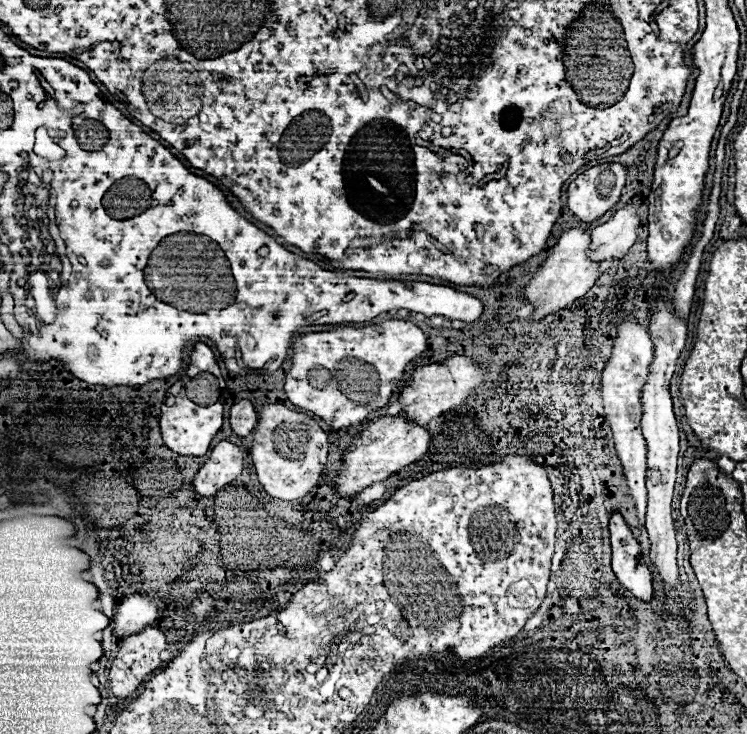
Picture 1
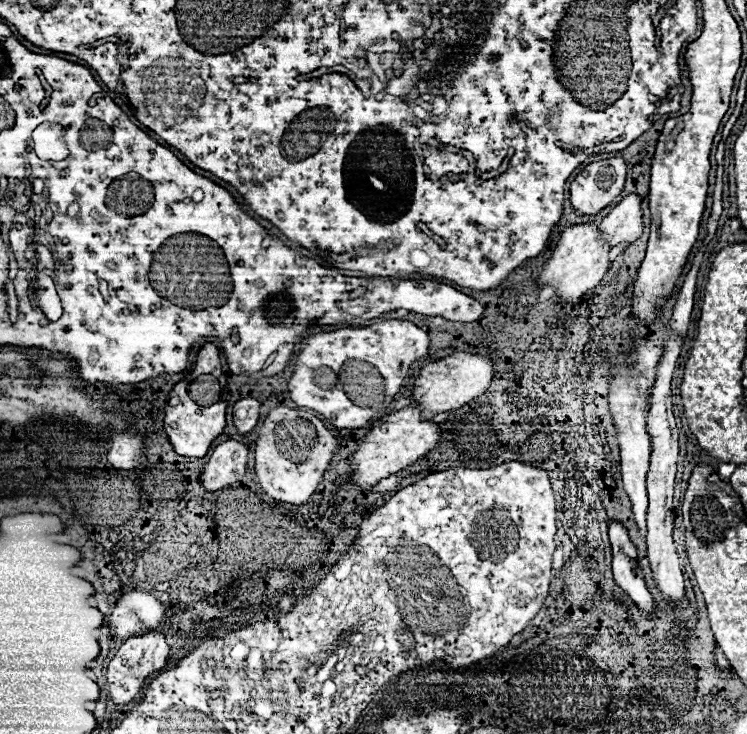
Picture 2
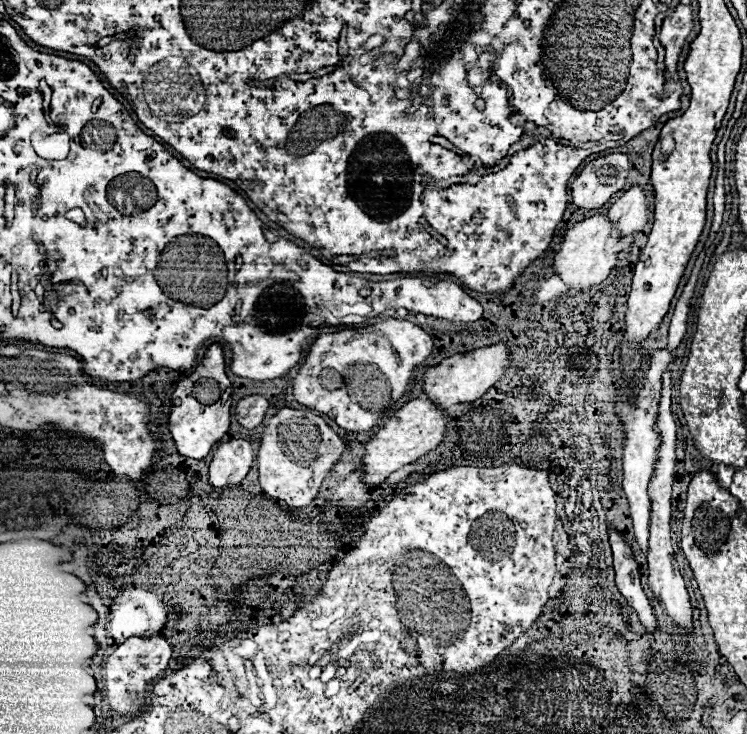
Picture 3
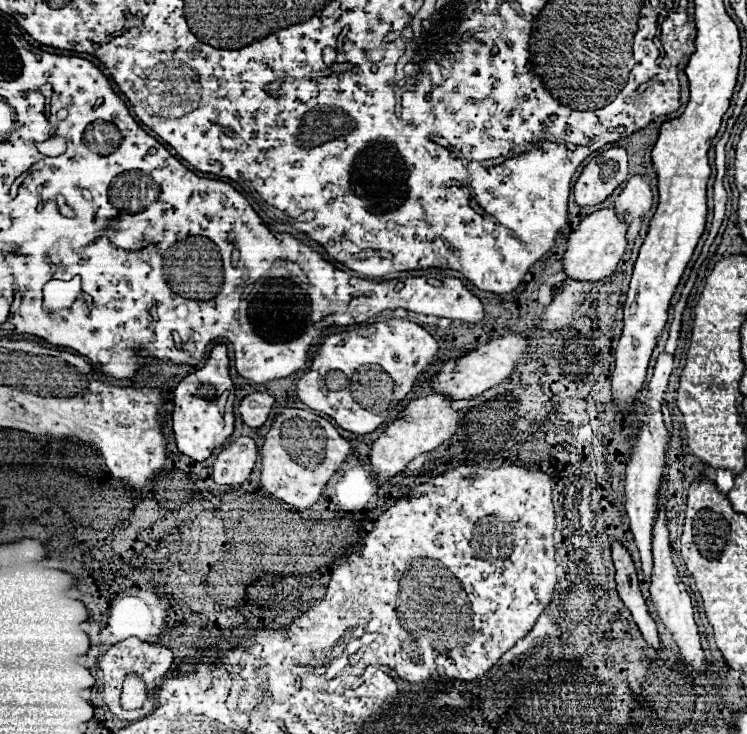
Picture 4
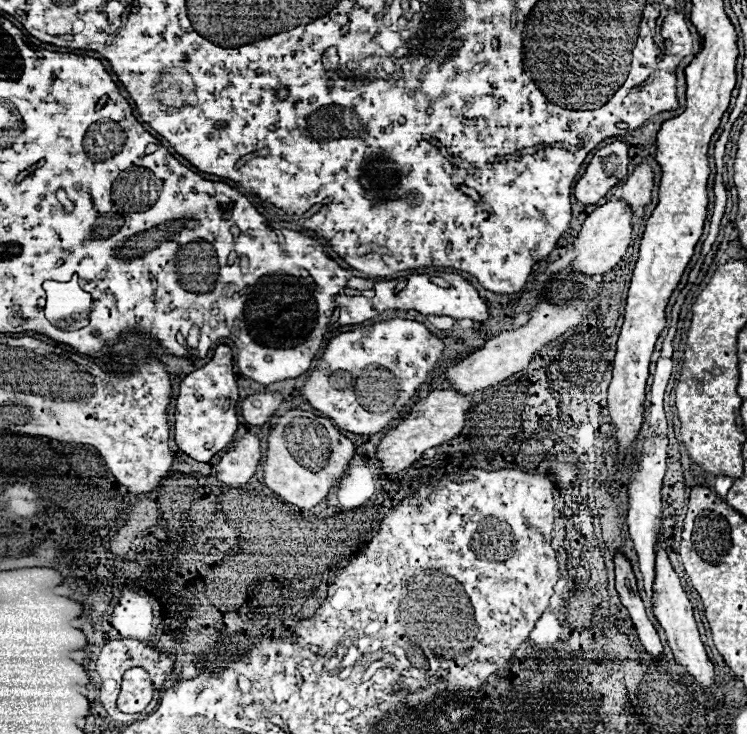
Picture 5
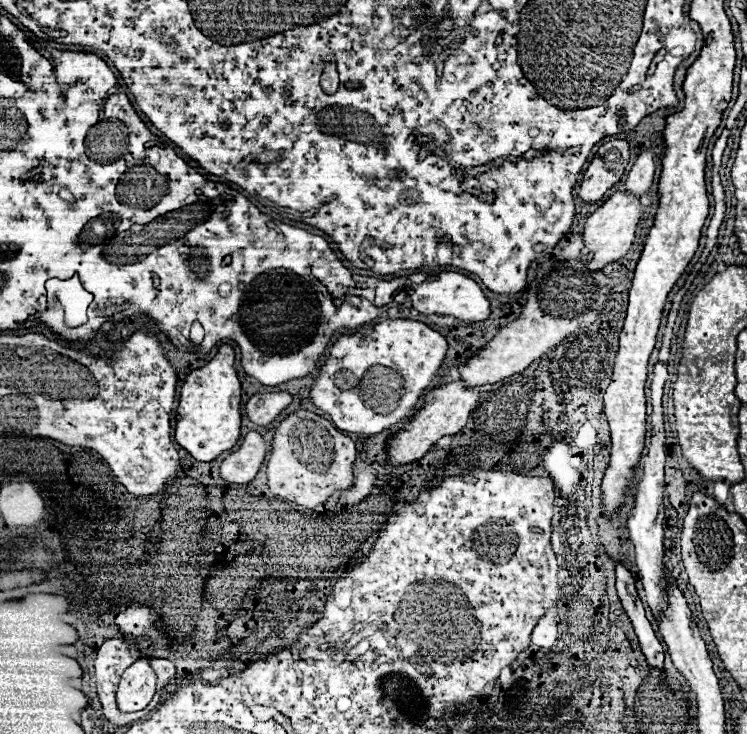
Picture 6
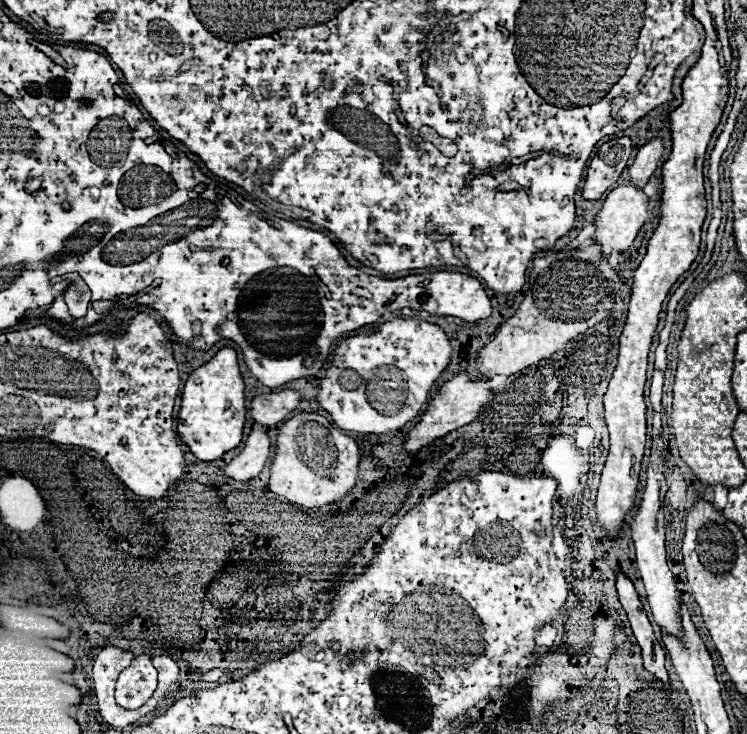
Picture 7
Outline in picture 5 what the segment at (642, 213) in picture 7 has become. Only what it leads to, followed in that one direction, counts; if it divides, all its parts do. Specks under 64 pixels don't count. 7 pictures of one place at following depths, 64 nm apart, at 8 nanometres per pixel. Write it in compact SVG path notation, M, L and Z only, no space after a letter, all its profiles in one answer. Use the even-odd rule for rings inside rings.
M612 198L604 206L598 206L584 220L584 226L574 242L576 258L572 262L572 268L586 276L596 276L616 266L632 242L632 216L634 216L634 210L622 198Z

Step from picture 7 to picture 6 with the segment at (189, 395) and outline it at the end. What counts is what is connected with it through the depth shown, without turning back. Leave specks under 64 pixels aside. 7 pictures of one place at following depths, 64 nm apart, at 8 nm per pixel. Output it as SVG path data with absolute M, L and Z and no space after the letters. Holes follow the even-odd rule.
M220 346L218 354L202 368L188 374L182 384L178 418L176 418L176 442L200 462L212 462L222 452L236 446L242 424L242 386L234 366L232 346Z

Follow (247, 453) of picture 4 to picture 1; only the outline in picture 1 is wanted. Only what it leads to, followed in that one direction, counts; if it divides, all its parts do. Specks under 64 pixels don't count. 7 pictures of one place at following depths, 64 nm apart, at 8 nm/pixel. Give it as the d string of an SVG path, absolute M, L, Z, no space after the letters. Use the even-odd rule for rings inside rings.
M220 442L194 478L194 490L202 496L214 496L220 488L242 474L244 450L232 442Z

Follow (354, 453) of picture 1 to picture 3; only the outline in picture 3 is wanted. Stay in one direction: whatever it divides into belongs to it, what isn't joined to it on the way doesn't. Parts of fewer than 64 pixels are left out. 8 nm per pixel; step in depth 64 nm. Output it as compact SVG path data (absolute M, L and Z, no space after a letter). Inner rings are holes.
M416 398L406 402L398 412L394 412L390 418L386 418L384 426L372 436L372 440L366 444L366 454L364 454L364 478L368 484L380 484L384 482L392 472L420 456L428 454L434 450L444 438L444 426L448 428L450 416L446 414L444 420L444 408L440 408L434 402L428 402L426 398Z

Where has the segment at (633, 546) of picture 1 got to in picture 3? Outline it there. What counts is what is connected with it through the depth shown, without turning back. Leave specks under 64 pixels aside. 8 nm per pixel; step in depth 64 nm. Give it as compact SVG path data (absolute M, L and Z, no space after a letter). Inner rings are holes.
M616 530L610 532L610 544L614 552L616 586L626 598L626 602L632 606L632 610L638 614L640 624L646 628L648 634L652 634L656 630L656 616L650 606L650 600L640 586L640 568L632 556L632 550Z

